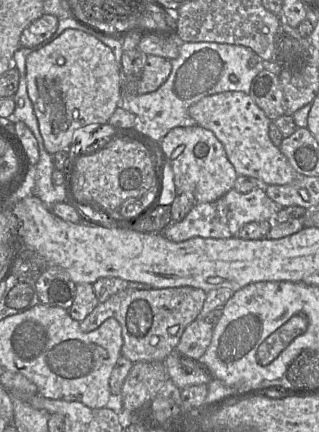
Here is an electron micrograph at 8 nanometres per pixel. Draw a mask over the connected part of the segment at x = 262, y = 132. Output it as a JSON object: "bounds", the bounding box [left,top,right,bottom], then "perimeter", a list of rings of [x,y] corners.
{"bounds":[188,91,301,191],"perimeter":[[[227,91],[213,94],[190,106],[188,113],[197,125],[213,132],[222,143],[237,175],[258,179],[262,183],[261,189],[266,191],[268,185],[290,184],[301,176],[280,148],[272,143],[269,137],[271,120],[248,93]]]}

